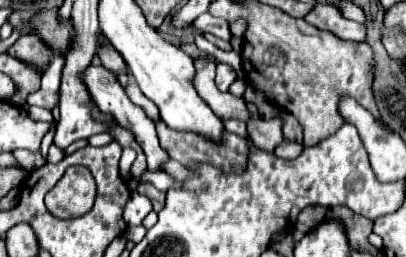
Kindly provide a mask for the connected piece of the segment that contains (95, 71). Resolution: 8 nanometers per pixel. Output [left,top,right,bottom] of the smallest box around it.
[85,66,169,170]

